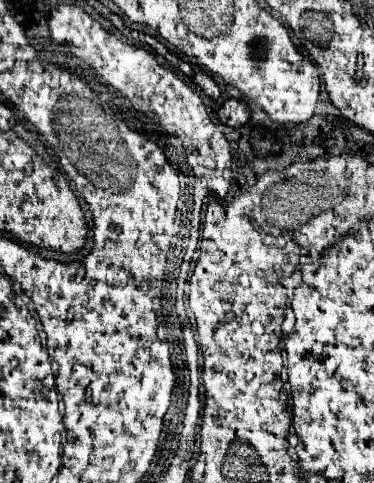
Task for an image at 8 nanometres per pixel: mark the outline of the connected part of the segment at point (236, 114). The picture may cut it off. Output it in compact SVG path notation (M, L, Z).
M226 99L218 111L218 117L224 125L242 127L250 119L250 107L238 99Z

